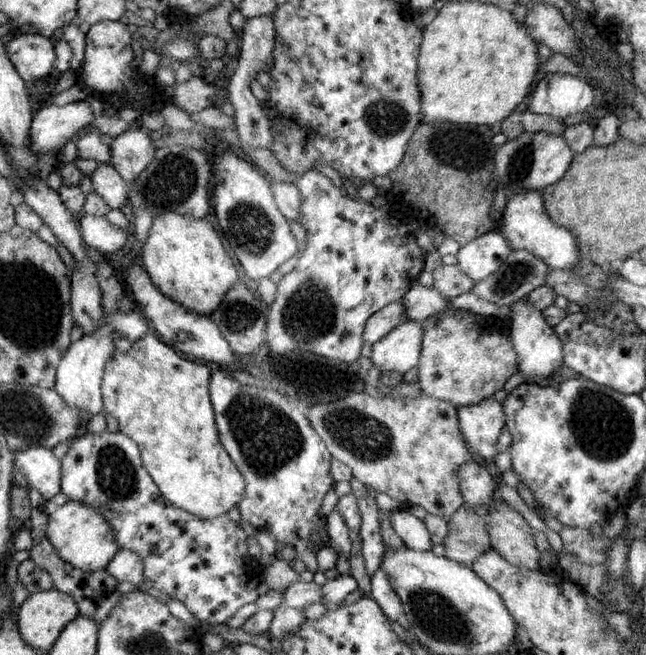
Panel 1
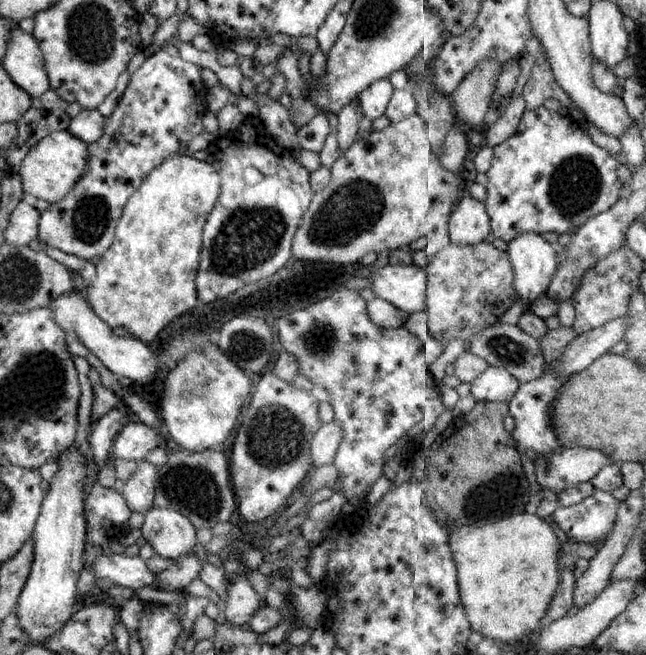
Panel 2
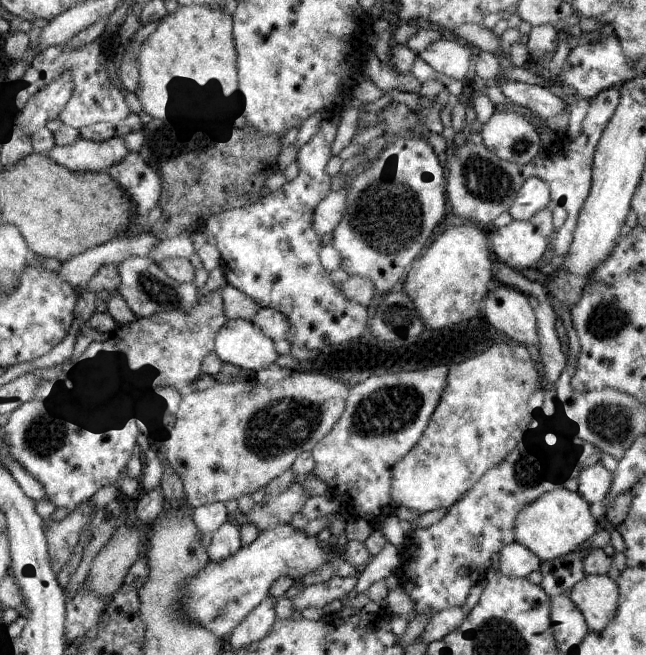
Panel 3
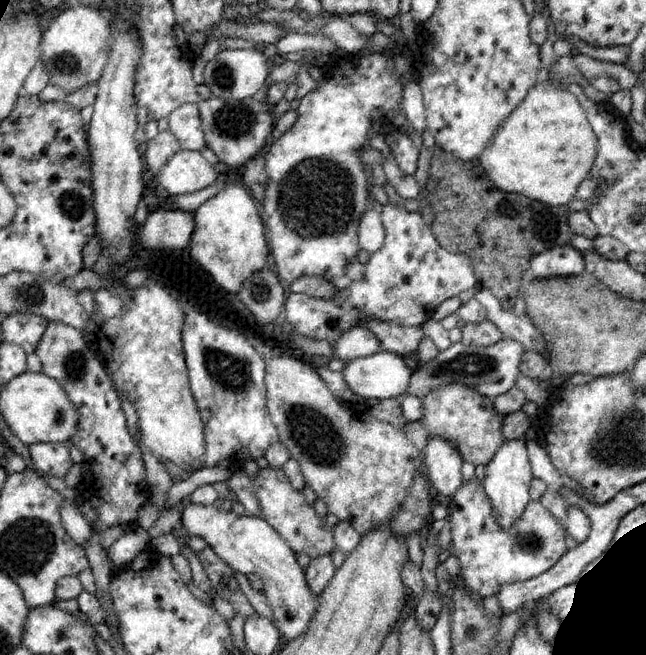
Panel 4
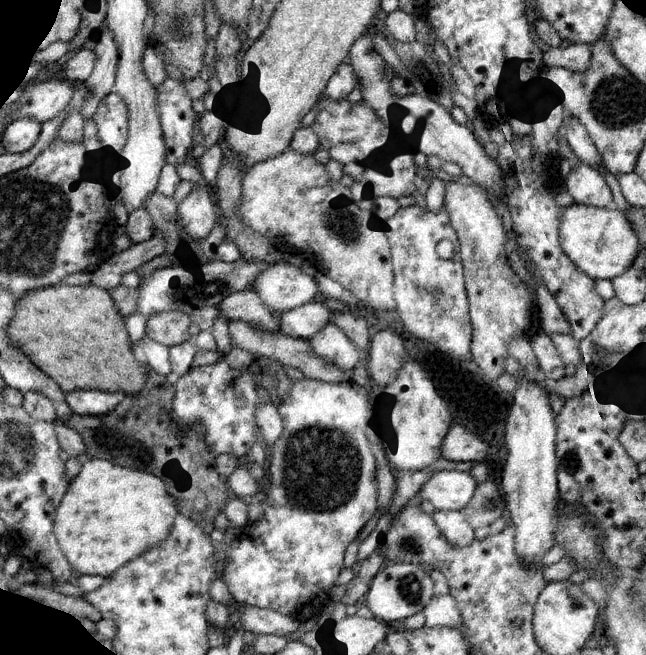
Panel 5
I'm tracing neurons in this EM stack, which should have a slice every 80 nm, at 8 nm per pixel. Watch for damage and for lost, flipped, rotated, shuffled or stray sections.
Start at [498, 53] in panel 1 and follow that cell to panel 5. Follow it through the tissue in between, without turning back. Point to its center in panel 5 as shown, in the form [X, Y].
[108, 513]

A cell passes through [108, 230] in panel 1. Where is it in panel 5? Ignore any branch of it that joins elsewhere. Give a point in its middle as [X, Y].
[448, 490]

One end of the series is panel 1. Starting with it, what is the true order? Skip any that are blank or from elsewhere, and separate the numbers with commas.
1, 2, 3, 4, 5

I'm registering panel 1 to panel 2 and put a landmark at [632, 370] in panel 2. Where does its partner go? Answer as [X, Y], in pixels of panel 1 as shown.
[623, 245]

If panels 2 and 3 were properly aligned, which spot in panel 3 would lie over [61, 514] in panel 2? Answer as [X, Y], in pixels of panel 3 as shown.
[614, 181]

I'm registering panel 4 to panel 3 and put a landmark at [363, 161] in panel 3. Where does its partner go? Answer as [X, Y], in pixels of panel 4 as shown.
[356, 159]

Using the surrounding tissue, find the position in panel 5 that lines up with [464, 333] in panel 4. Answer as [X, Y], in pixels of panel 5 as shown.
[183, 330]

